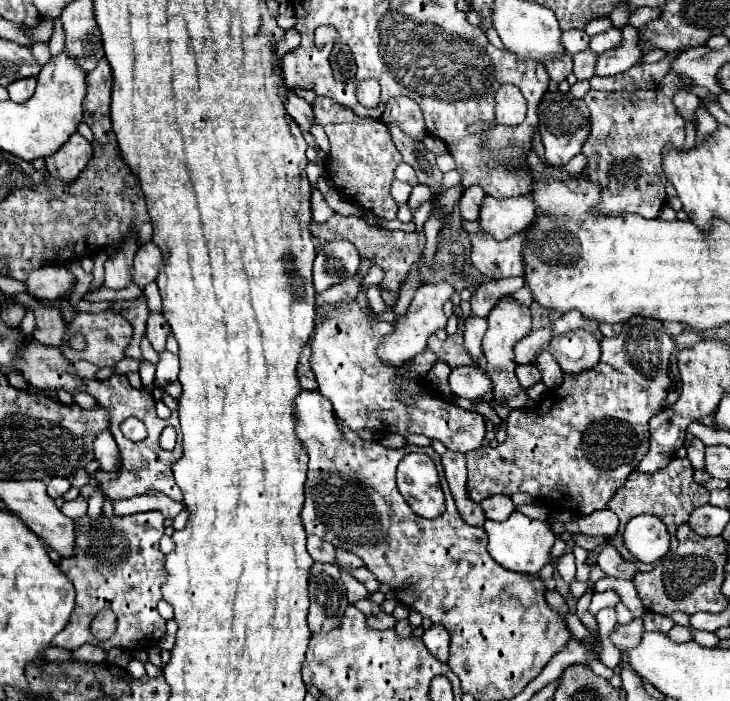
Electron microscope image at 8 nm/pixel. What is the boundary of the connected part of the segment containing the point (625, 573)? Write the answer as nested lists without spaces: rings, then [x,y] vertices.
[[[605,545],[599,559],[597,559],[597,565],[609,575],[609,577],[617,577],[617,579],[633,579],[637,575],[637,569],[635,569],[635,563],[629,563],[629,561],[623,561],[623,557],[619,557],[617,549],[611,547],[611,545]]]

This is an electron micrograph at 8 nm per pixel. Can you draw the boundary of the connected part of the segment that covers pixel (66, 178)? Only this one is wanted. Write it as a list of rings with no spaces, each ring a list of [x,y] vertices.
[[[73,133],[69,141],[59,151],[49,155],[45,161],[47,161],[47,171],[53,177],[61,179],[63,183],[71,183],[87,167],[91,157],[93,157],[91,143],[83,139],[79,133]]]

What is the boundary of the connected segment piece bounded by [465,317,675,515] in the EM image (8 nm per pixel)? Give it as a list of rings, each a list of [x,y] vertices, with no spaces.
[[[633,317],[623,323],[623,331],[617,337],[601,341],[601,359],[593,369],[577,375],[565,373],[563,383],[551,391],[557,395],[545,403],[541,401],[537,409],[513,409],[507,425],[507,439],[495,449],[479,447],[465,453],[471,499],[481,503],[485,497],[497,493],[529,493],[549,509],[583,511],[583,515],[607,509],[607,503],[619,485],[627,481],[649,449],[649,419],[665,407],[665,397],[671,385],[669,355],[673,349],[673,337],[663,331],[661,321]]]

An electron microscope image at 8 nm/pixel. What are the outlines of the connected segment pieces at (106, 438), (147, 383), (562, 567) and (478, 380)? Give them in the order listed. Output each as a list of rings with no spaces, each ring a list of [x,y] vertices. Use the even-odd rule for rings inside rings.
[[[109,431],[99,433],[95,439],[95,461],[101,463],[103,471],[117,471],[121,465],[117,443]]]
[[[139,361],[139,375],[143,379],[143,387],[147,391],[153,391],[153,379],[155,379],[155,365],[149,361]]]
[[[565,553],[557,561],[557,570],[562,579],[569,584],[576,578],[576,563],[573,553]]]
[[[457,367],[449,375],[449,389],[457,397],[475,401],[491,389],[491,381],[479,367]]]

